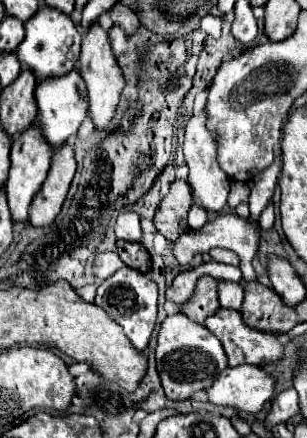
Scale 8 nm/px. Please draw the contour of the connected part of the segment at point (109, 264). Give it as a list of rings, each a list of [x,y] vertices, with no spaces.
[[[104,252],[104,254],[96,254],[94,258],[94,276],[100,280],[106,280],[108,276],[112,276],[116,270],[120,270],[124,266],[124,262],[120,260],[120,256],[116,252]]]

